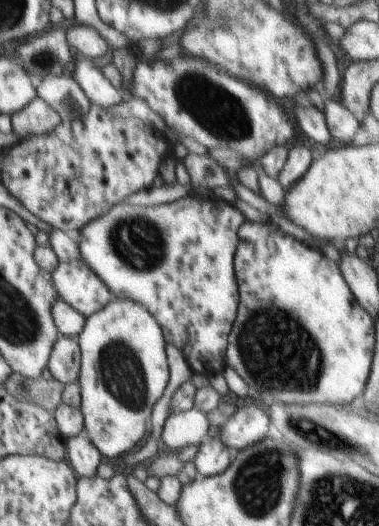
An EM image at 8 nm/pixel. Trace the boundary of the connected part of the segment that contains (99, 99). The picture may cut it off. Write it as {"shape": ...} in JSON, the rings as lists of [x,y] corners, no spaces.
{"shape":[[[75,54],[73,63],[76,67],[73,78],[87,93],[93,105],[109,110],[109,106],[115,106],[123,100],[121,92],[101,74],[99,68],[93,66],[93,62],[89,62],[84,56]]]}

